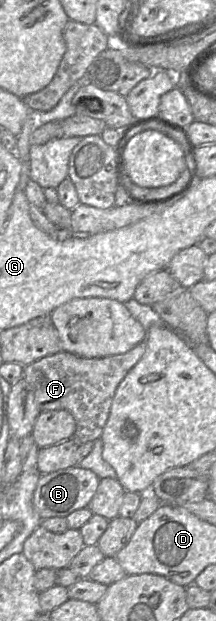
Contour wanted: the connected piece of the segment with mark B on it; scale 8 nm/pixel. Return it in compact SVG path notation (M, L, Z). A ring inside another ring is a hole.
M78 466L41 475L33 495L33 506L41 518L67 517L88 507L100 478Z

